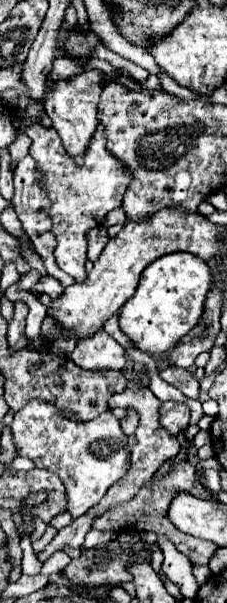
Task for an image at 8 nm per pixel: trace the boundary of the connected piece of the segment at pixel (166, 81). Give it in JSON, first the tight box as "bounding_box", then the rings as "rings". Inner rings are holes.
{"bounding_box":[159,70,201,100],"rings":[[[161,70],[161,75],[159,75],[159,79],[163,89],[165,89],[165,91],[169,94],[173,94],[183,100],[197,100],[201,97],[200,94],[192,92],[191,90],[179,85],[163,70]]]}

